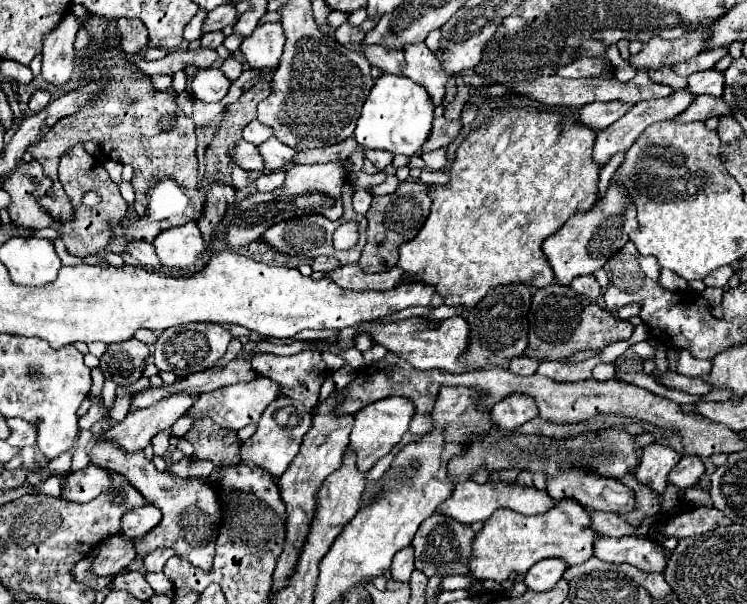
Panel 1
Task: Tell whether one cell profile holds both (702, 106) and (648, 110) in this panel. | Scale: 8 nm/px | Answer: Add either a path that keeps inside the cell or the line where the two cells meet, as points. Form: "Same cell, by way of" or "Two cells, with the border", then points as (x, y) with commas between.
Two cells, with the border (674, 119), (677, 115), (679, 115), (679, 113), (682, 113), (685, 109), (687, 109), (687, 107), (694, 101), (694, 96)

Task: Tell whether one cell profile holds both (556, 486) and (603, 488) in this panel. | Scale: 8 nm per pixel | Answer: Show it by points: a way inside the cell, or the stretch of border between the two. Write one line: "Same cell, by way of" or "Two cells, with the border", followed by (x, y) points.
Same cell, by way of (588, 487)

